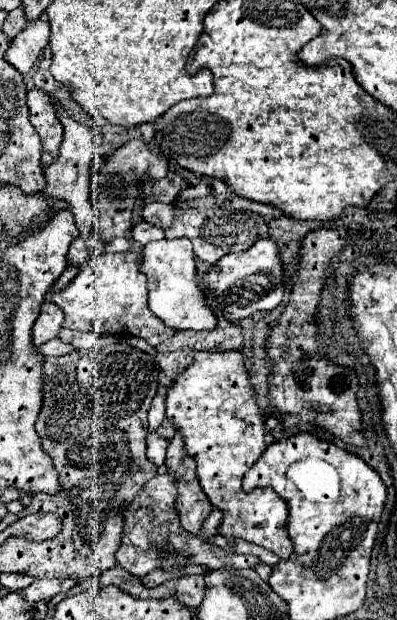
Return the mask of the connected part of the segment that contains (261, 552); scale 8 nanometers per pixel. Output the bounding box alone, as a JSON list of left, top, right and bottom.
[234,544,280,566]

